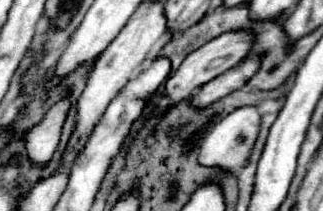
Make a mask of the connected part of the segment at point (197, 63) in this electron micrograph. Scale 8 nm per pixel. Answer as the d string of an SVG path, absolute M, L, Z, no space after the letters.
M232 31L232 33L224 33L218 39L212 39L210 43L202 45L200 49L196 49L194 53L190 53L184 63L178 67L178 71L174 71L166 83L164 83L164 93L170 101L170 105L178 105L180 101L188 99L192 95L194 87L200 87L208 81L212 81L214 77L222 75L224 71L232 69L234 65L238 65L248 53L250 53L250 45L252 45L252 33L246 31Z

